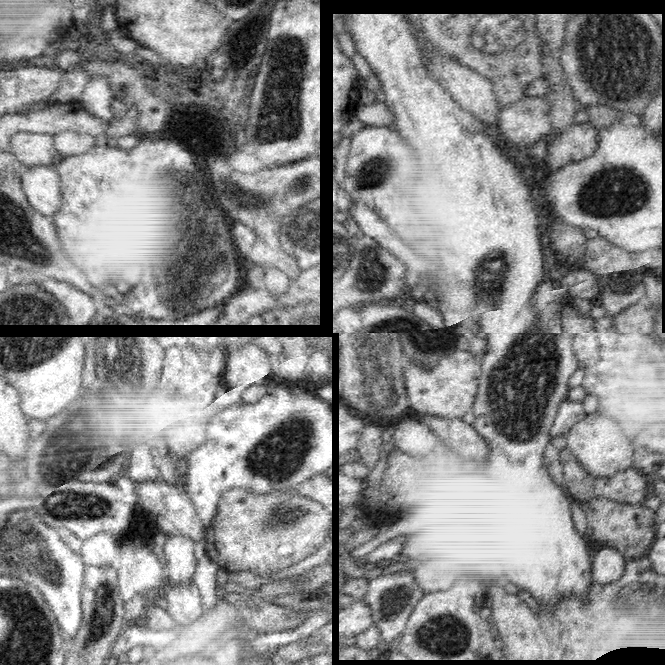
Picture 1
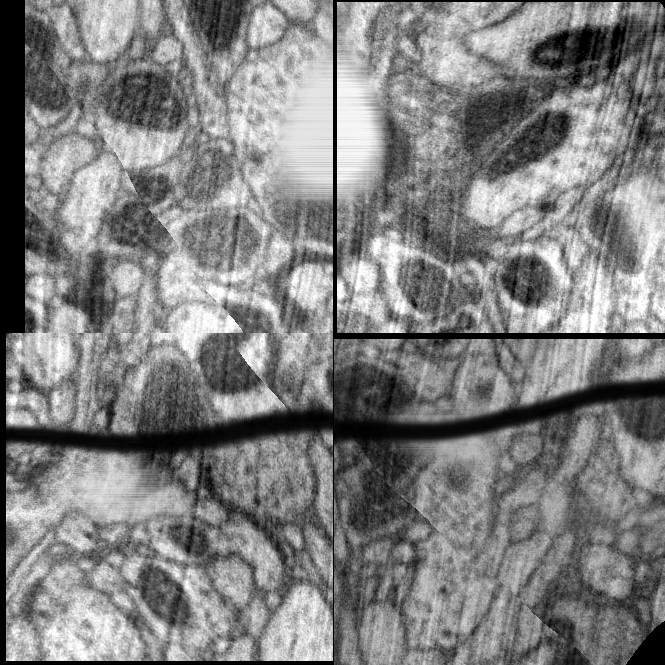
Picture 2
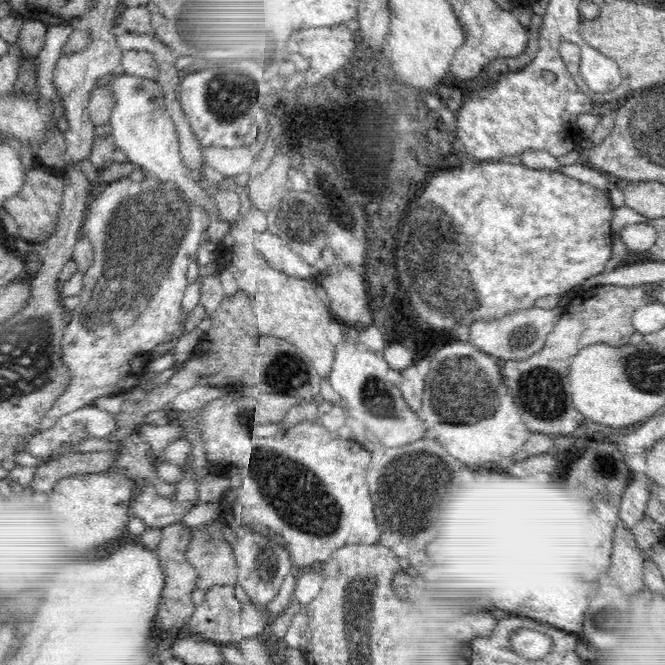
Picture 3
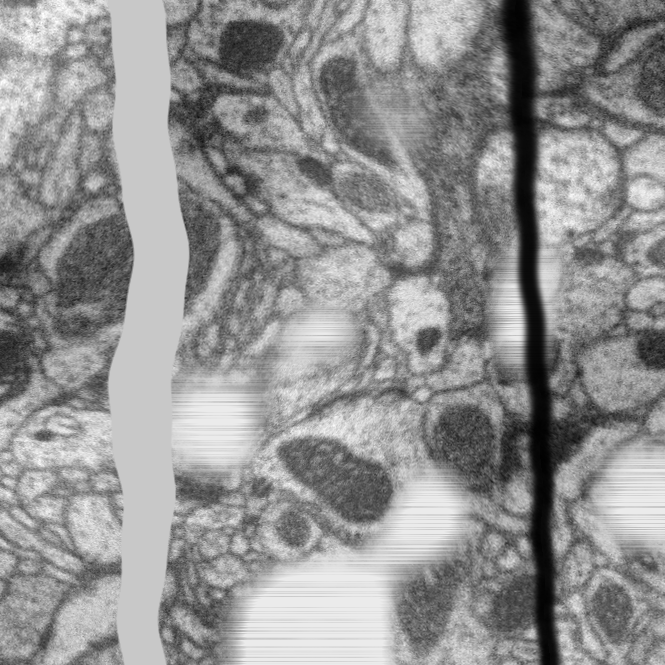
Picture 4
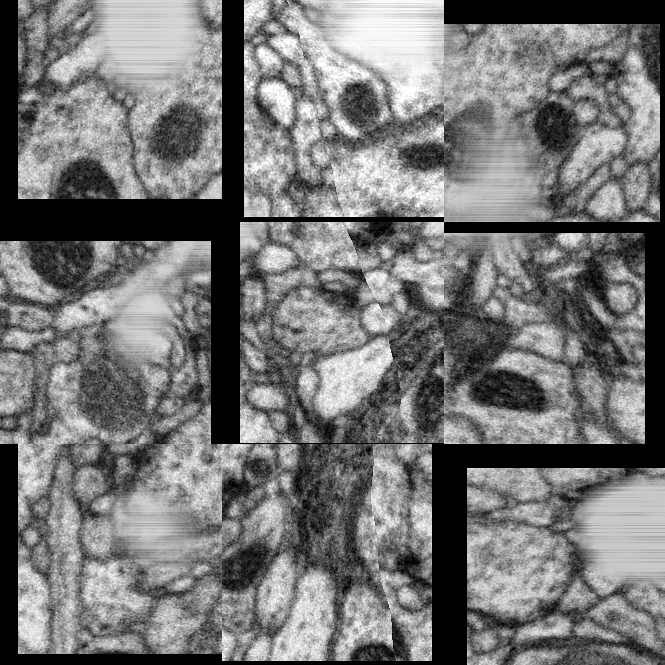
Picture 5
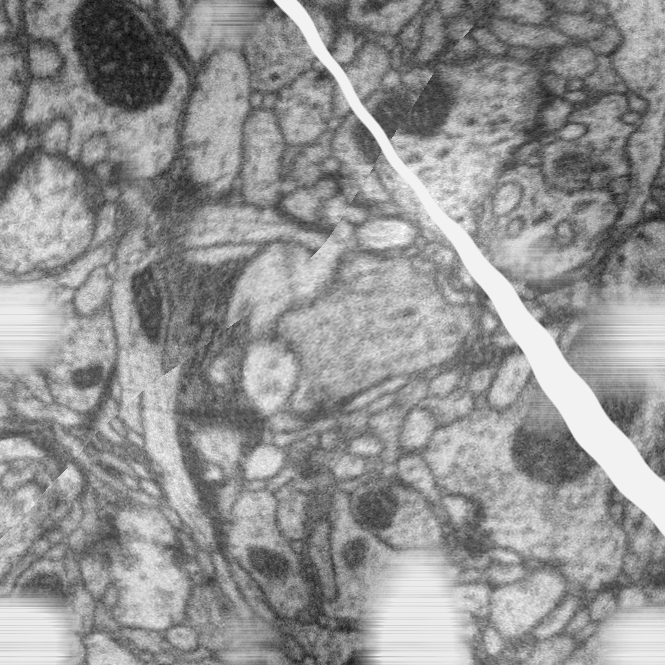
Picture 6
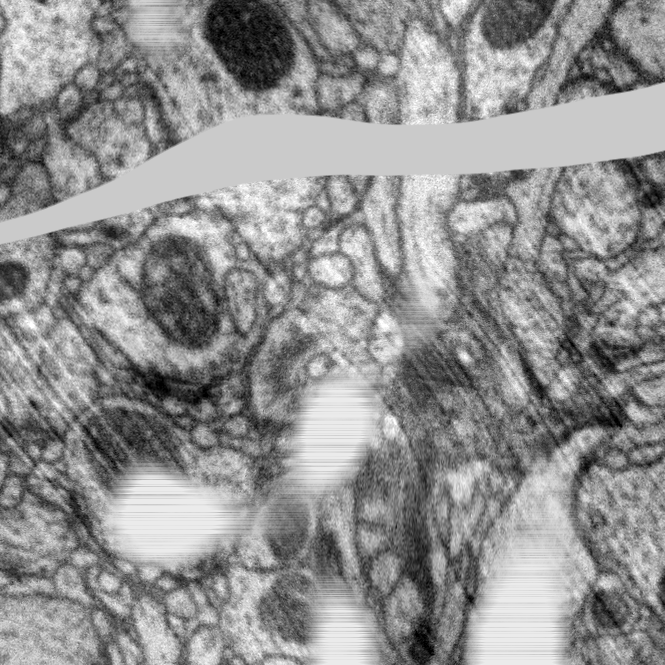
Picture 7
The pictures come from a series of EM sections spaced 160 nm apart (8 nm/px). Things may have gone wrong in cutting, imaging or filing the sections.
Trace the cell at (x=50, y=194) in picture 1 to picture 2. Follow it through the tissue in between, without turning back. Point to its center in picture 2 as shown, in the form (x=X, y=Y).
(x=266, y=25)

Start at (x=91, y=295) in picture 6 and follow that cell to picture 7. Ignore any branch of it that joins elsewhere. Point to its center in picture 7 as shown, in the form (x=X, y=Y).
(x=588, y=16)

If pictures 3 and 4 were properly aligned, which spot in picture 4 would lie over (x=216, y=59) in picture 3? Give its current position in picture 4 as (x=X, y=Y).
(x=242, y=92)

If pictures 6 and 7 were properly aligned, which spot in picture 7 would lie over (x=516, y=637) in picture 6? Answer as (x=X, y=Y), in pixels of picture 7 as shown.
(x=152, y=640)

